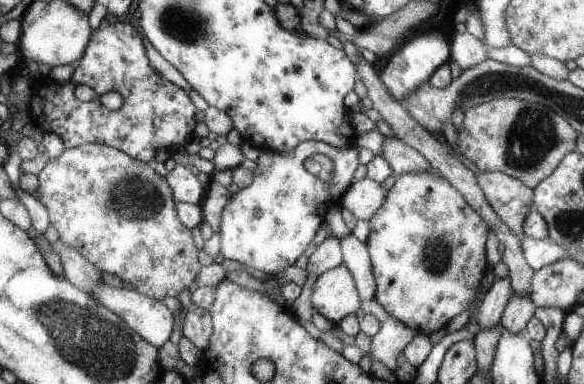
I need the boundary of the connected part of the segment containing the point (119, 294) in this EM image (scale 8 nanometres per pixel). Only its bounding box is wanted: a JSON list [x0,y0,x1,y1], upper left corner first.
[91,283,174,347]

